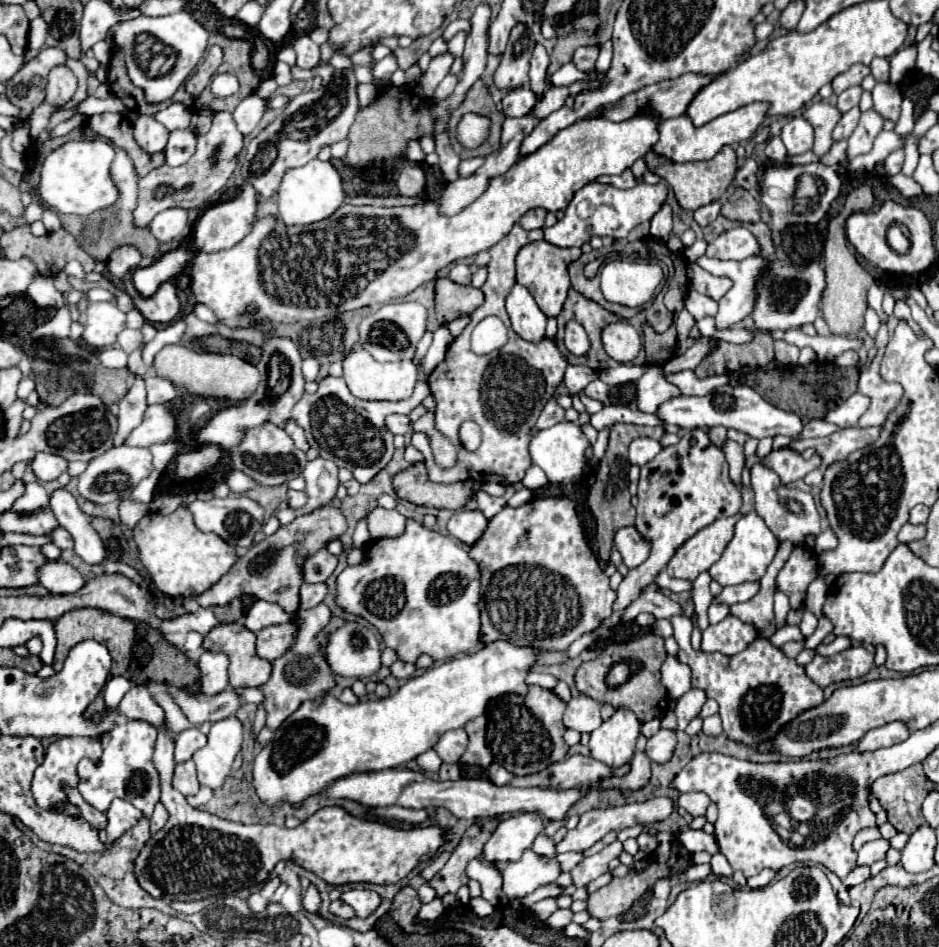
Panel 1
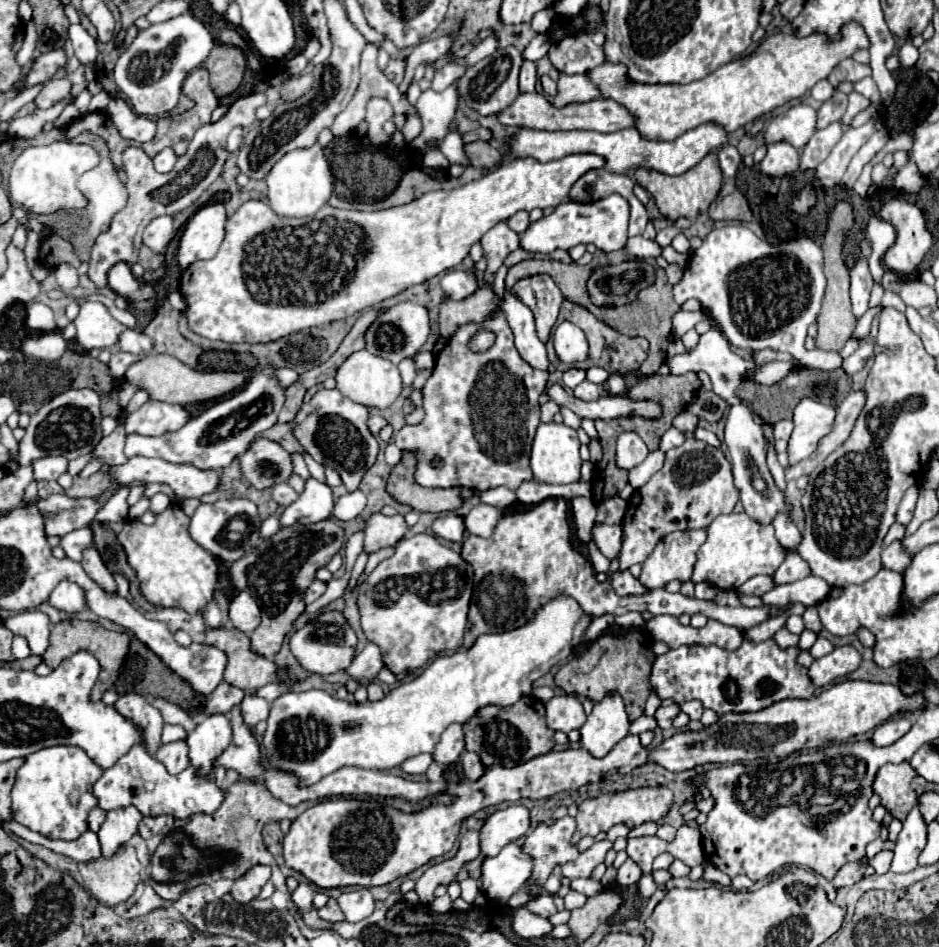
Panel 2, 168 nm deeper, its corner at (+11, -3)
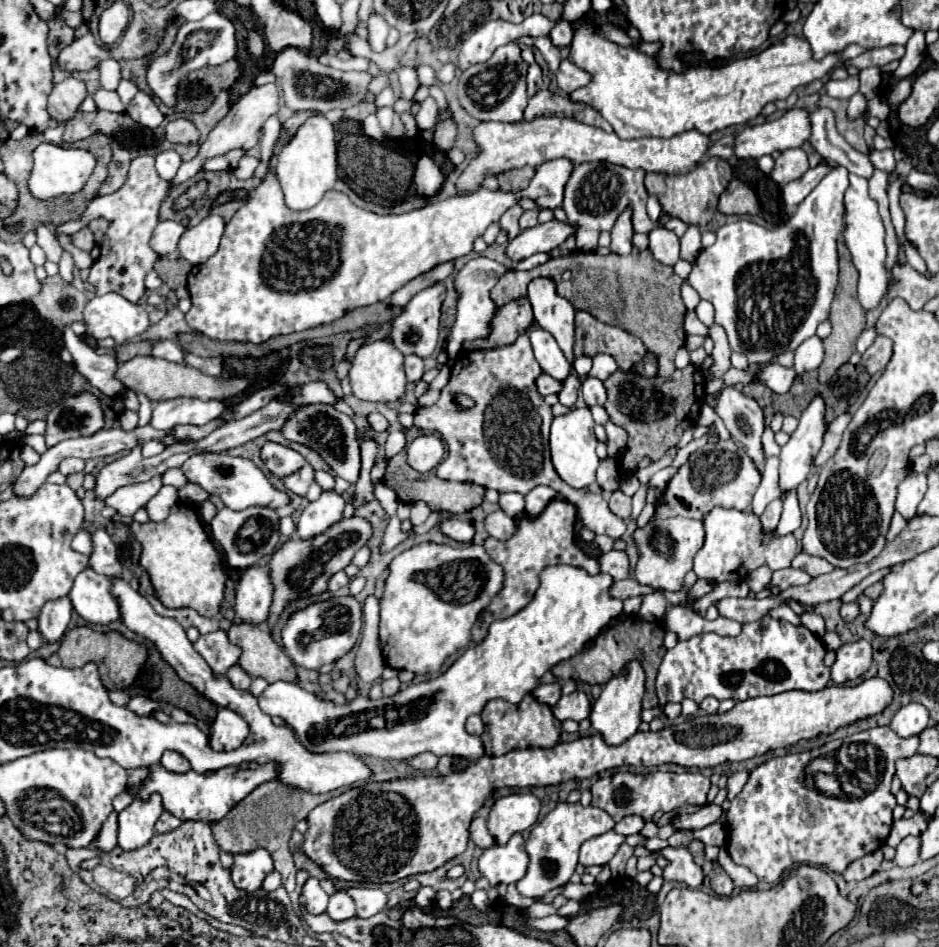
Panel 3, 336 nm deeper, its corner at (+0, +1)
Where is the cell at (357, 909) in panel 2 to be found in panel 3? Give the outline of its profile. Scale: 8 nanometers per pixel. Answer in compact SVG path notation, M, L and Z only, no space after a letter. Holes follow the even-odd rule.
M349 888L347 892L357 904L359 918L371 918L387 908L387 894L379 888Z

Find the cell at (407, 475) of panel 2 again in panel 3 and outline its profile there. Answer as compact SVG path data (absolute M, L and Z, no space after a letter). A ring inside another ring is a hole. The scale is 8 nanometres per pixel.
M405 450L397 456L393 456L389 462L387 462L387 472L385 472L385 478L383 482L397 494L397 498L405 504L409 502L417 502L417 500L423 500L431 510L435 512L451 512L451 514L463 514L463 512L469 512L473 508L477 508L481 502L483 502L483 494L485 494L485 488L483 486L477 486L477 484L471 484L471 482L451 482L451 480L441 480L437 478L435 474L421 474L417 470L413 470L409 464L407 464L407 454Z

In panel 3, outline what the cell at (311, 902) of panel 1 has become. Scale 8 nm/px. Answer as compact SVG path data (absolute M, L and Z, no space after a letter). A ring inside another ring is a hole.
M309 878L303 886L303 892L301 892L301 902L303 902L305 910L309 914L323 914L327 910L327 900L329 900L329 896L319 886L319 880Z

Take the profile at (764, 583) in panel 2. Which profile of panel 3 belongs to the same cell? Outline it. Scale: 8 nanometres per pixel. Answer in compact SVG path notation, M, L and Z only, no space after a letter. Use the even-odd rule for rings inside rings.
M783 568L783 570L775 570L771 584L779 586L781 590L791 588L791 586L801 586L801 584L809 584L813 578L803 572L803 570L795 570L795 568Z

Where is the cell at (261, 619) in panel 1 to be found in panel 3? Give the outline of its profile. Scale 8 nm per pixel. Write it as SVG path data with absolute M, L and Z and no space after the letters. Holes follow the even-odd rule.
M261 566L247 568L235 588L235 614L249 624L263 624L269 616L273 584L269 570Z

